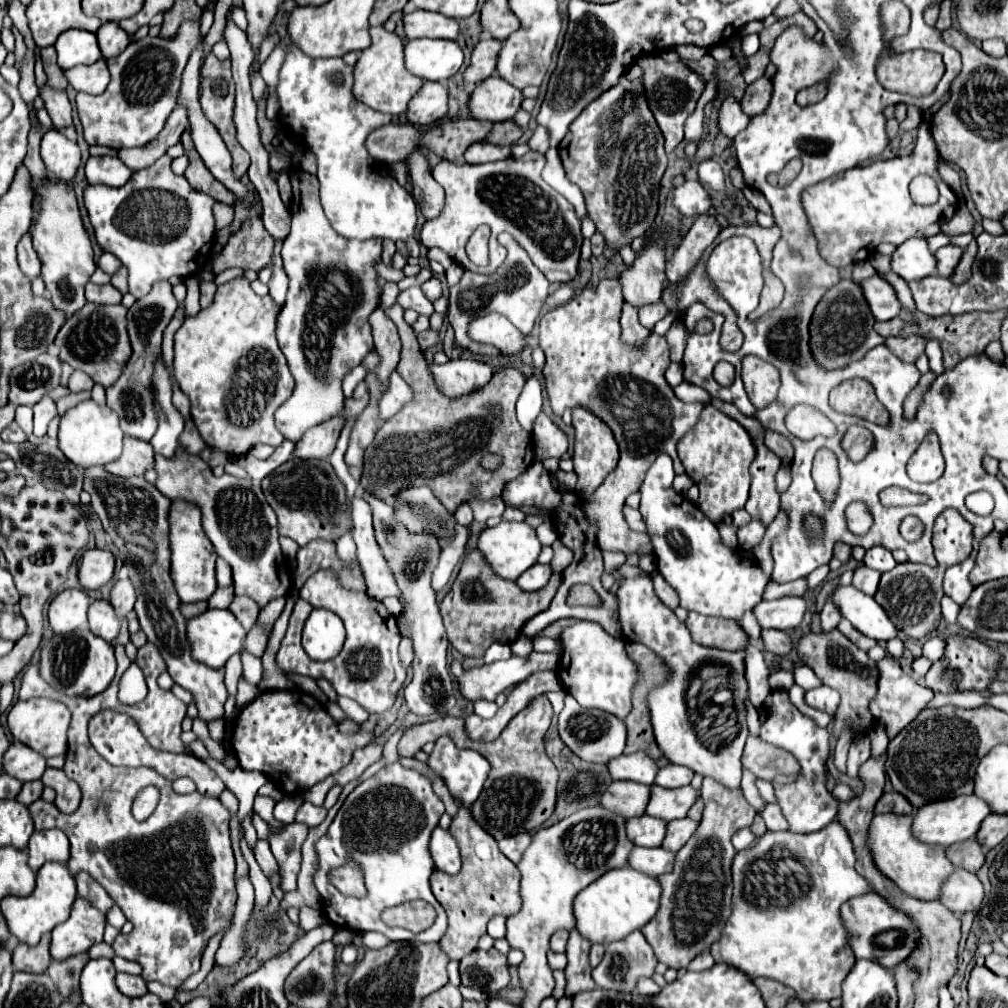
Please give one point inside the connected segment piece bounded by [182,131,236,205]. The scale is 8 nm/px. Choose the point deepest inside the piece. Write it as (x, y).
(198, 177)

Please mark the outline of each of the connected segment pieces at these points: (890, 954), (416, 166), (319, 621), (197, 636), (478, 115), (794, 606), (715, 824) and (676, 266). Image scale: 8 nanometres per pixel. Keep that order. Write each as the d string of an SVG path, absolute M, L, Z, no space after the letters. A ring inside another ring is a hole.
M866 893L866 895L858 895L850 901L846 901L840 909L840 917L842 917L842 925L846 929L846 937L848 937L848 945L852 947L856 959L872 959L878 961L884 969L892 971L896 963L904 961L910 951L914 951L914 947L918 947L918 929L914 927L914 921L908 915L902 915L902 911L894 911L890 907L890 903L886 903L886 899L882 899L878 893ZM896 929L900 931L900 945L896 945L894 949L886 949L886 947L876 947L874 945L874 937L882 931L890 931Z
M414 149L408 157L408 173L412 181L412 195L420 205L420 211L426 219L438 215L444 203L444 191L430 175L430 165L422 153L422 149Z
M314 609L304 625L302 647L314 661L328 661L342 651L344 623L328 609Z
M206 609L188 619L186 635L198 663L222 669L234 653L242 651L246 631L228 609Z
M490 75L486 81L478 83L470 95L468 109L472 119L480 121L508 121L520 109L522 93L498 75Z
M782 597L778 601L760 601L754 607L754 617L762 629L788 631L800 625L806 611L802 597Z
M714 779L702 781L700 797L706 803L704 817L690 841L676 853L674 869L658 879L662 887L660 909L654 919L642 927L642 933L658 961L676 971L684 971L696 955L708 951L720 937L722 927L730 917L732 897L730 865L736 849L730 843L730 837L738 829L750 827L756 817L756 809L744 799L742 791L728 791L720 783L714 783Z
M700 215L686 233L682 245L672 255L672 259L668 259L665 285L684 279L696 267L702 253L706 251L706 247L712 245L720 231L722 227L714 215Z

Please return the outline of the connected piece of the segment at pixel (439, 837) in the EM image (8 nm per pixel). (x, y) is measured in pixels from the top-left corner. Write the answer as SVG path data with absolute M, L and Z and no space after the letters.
M436 827L432 831L430 855L438 871L448 873L448 875L456 875L460 871L460 851L450 831L444 831L442 827Z

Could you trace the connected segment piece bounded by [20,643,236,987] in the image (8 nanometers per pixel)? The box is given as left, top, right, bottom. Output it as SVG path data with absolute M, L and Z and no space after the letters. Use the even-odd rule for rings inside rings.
M154 643L142 645L134 663L142 669L148 685L146 699L136 705L102 705L102 693L86 699L58 695L58 691L50 689L38 675L36 665L24 669L20 687L22 701L48 697L62 701L72 711L64 773L82 789L82 803L76 813L64 814L54 803L42 798L28 809L38 831L58 827L68 835L72 843L72 857L66 865L68 871L74 877L80 871L92 875L122 909L126 919L134 923L134 929L128 935L120 933L114 939L112 947L116 955L140 963L144 981L178 987L182 979L200 969L200 959L210 937L228 929L234 915L236 861L230 839L230 811L214 797L204 797L200 793L178 795L172 789L172 783L154 769L106 765L106 759L92 747L88 739L88 721L104 709L114 709L130 715L152 747L184 753L186 745L180 739L180 723L186 717L186 705L176 699L172 691L164 691L158 683L150 683L150 679L156 681L158 675L166 671L160 649ZM148 785L158 787L162 793L164 823L140 823L132 817L130 807L136 793Z

